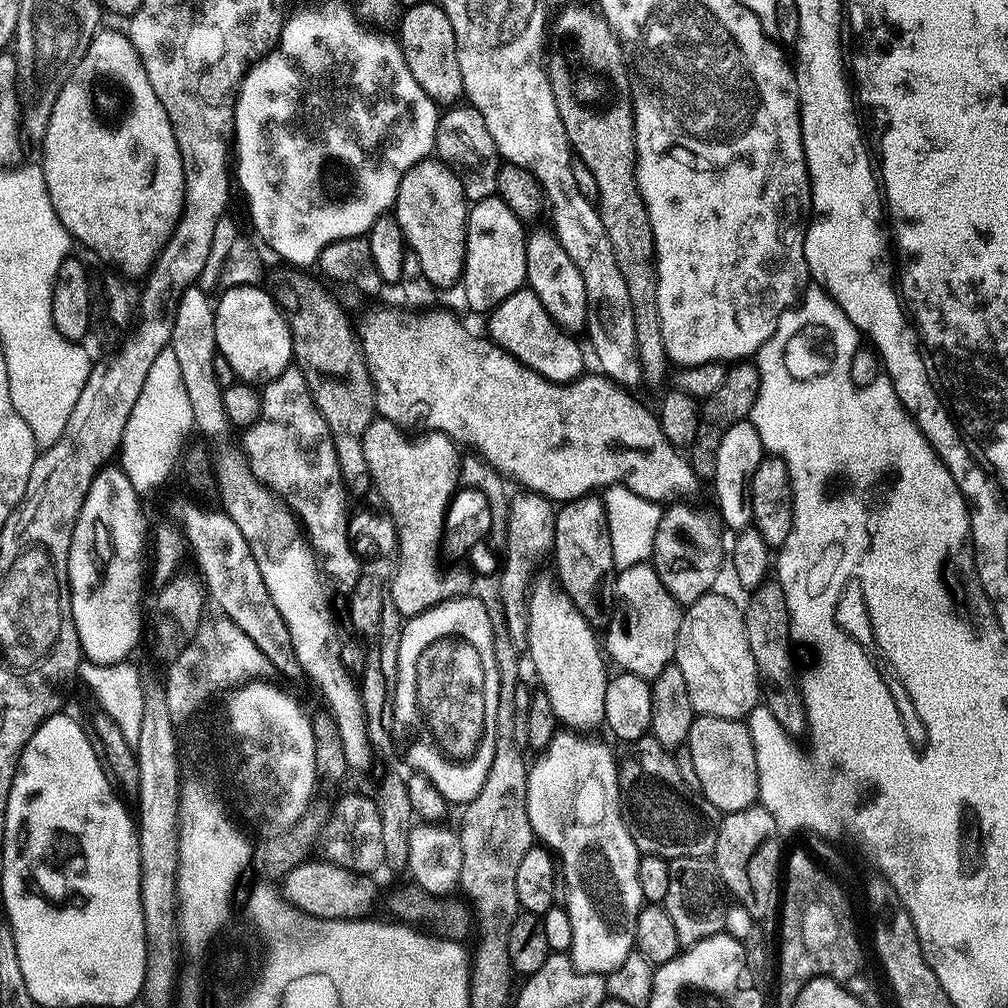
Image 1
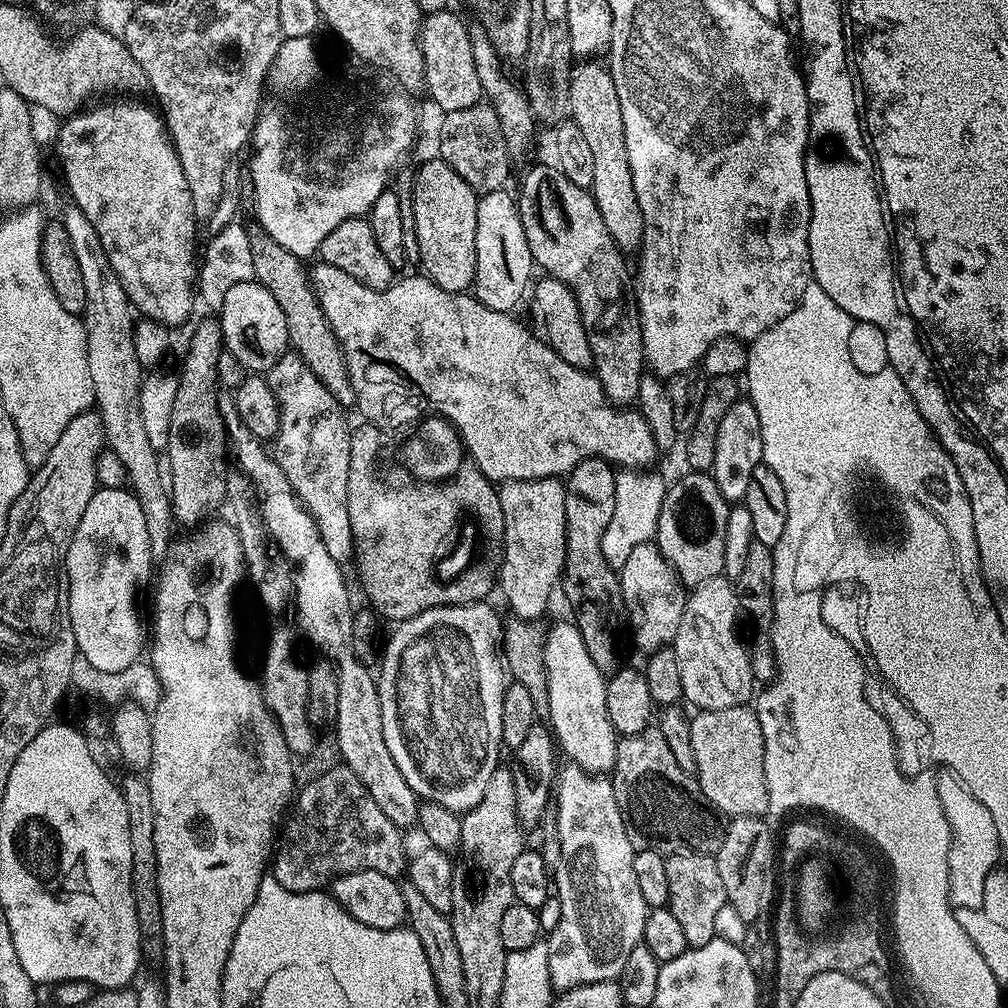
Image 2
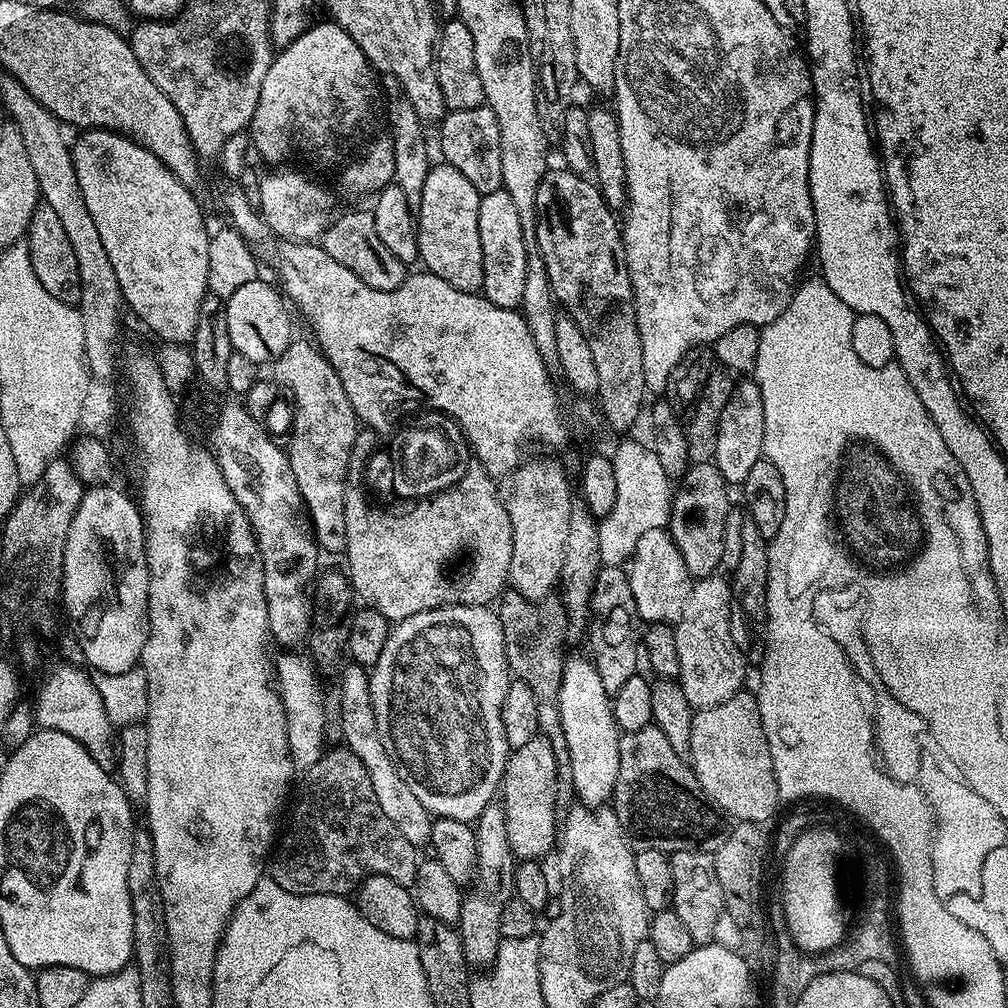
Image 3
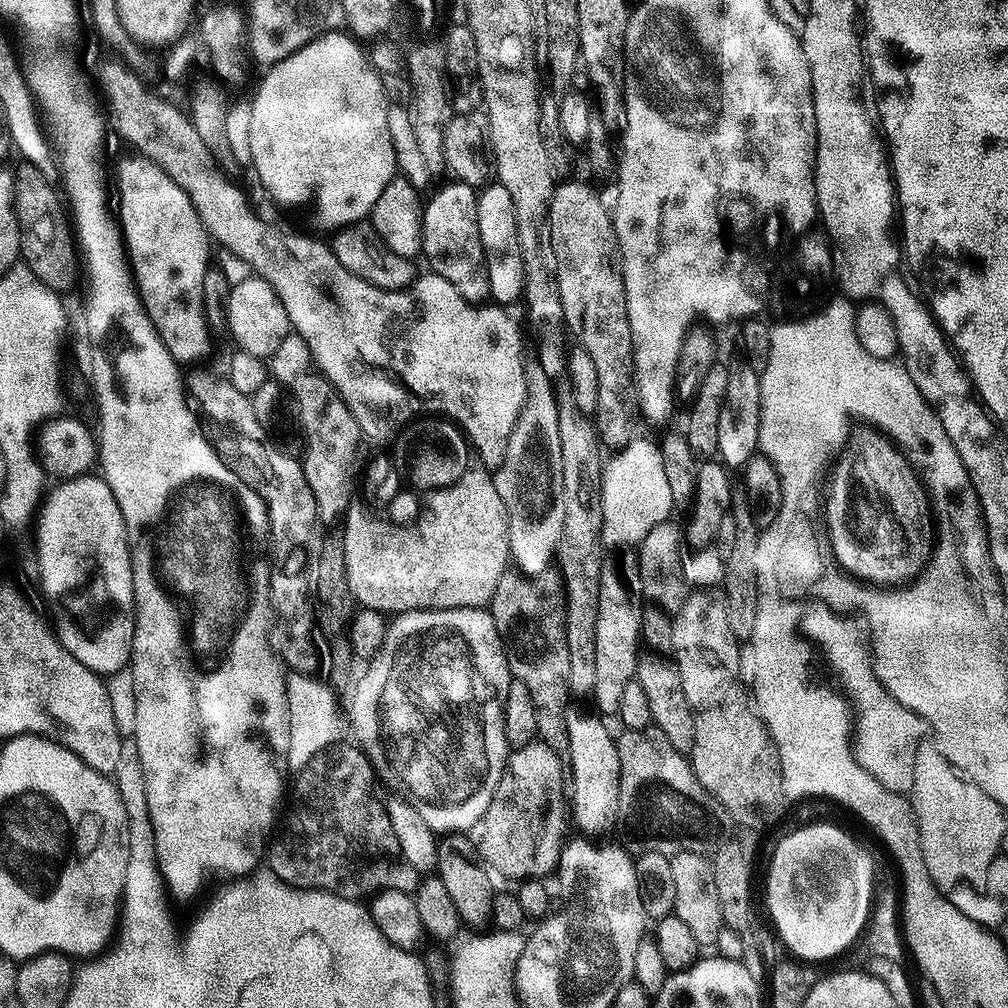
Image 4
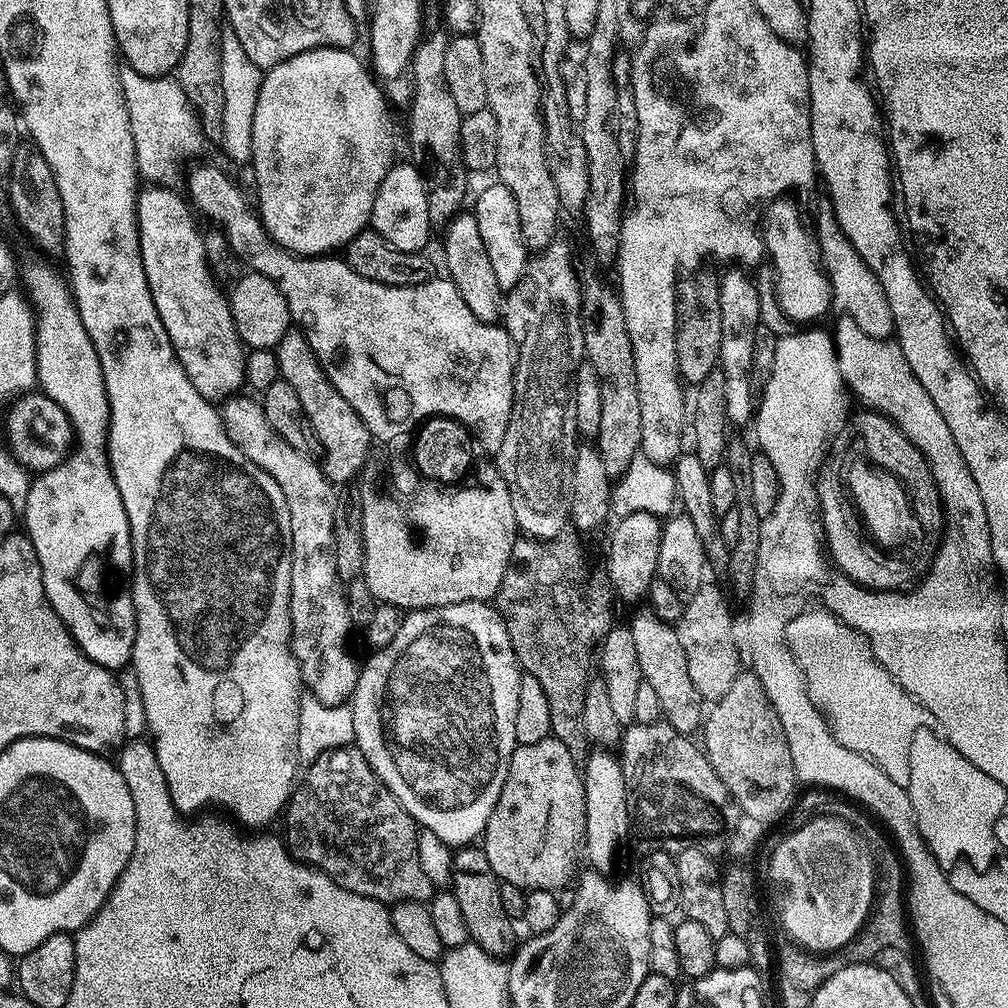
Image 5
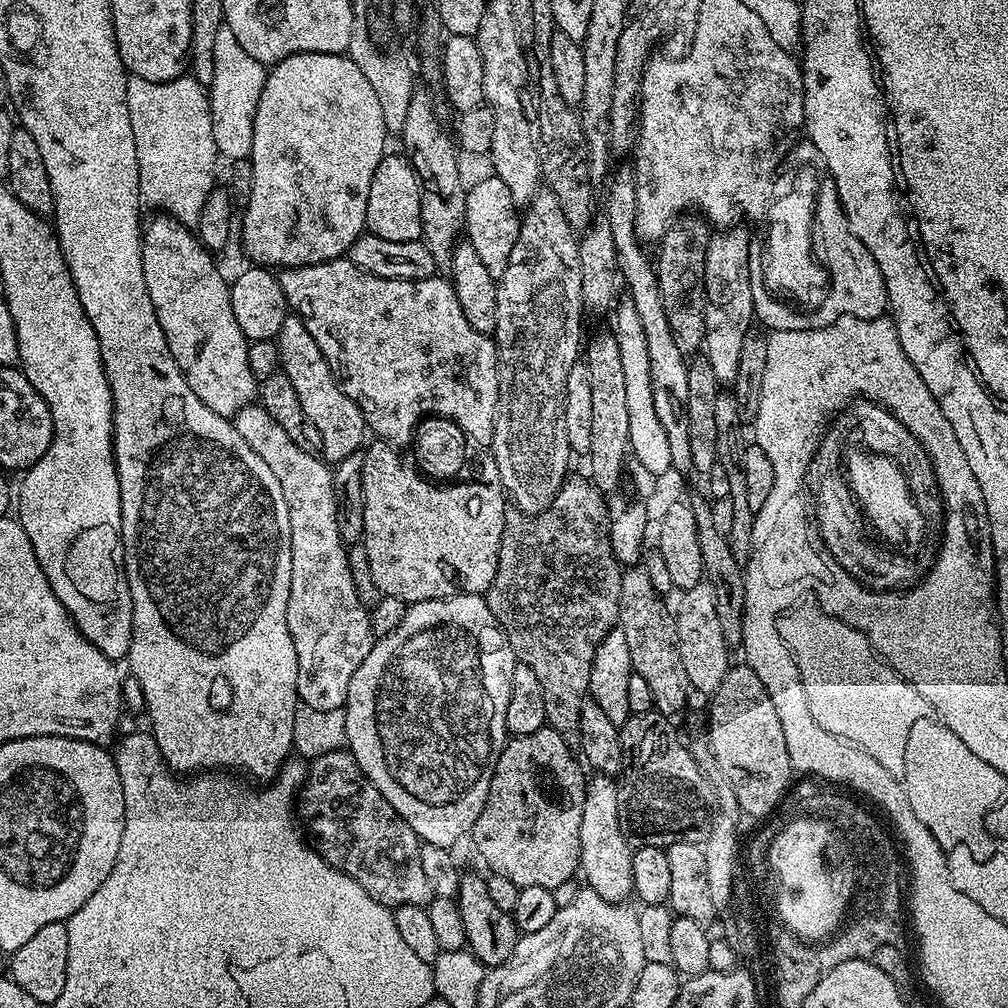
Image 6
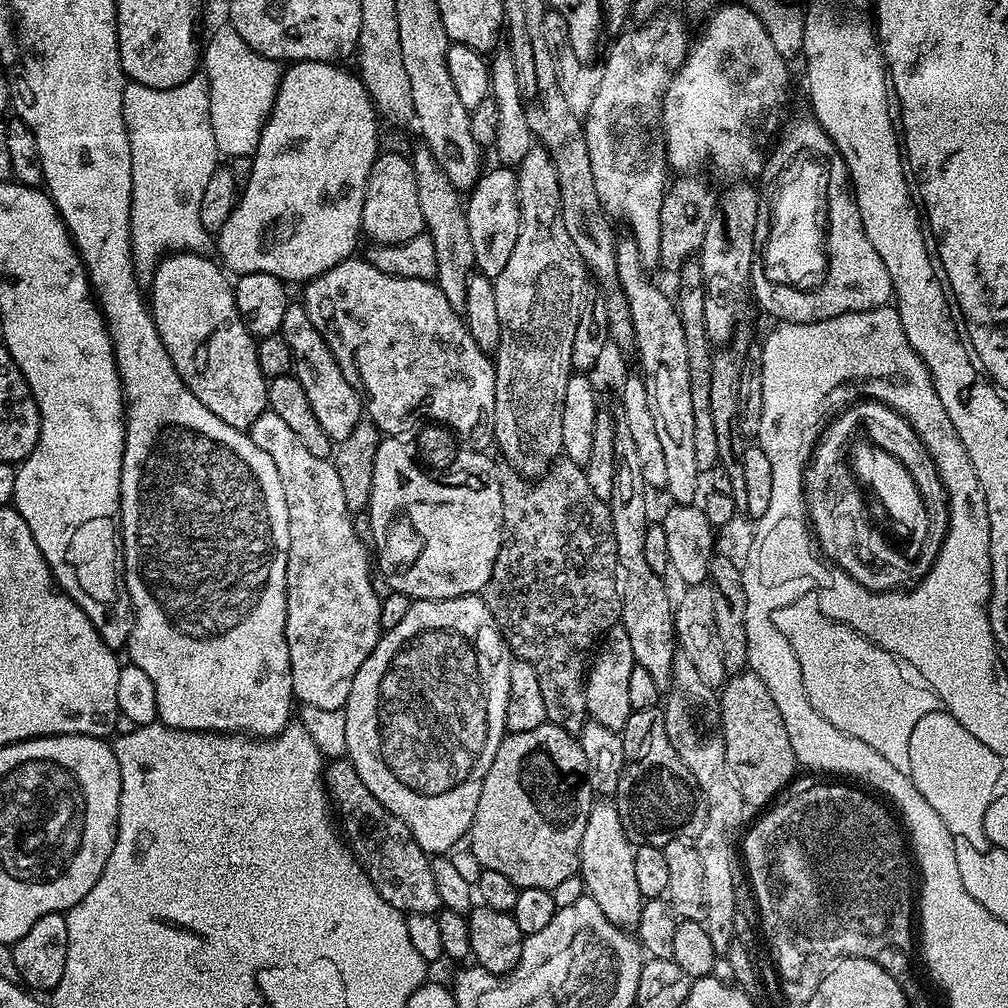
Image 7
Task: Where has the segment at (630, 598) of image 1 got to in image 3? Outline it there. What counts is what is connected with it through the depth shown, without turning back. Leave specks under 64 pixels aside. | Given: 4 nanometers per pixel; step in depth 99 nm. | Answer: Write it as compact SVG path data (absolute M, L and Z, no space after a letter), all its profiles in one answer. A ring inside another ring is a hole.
M667 528L646 530L646 534L638 538L638 546L634 546L634 554L626 565L626 571L630 590L634 594L637 617L645 625L675 625L694 580L689 576L686 562L682 562L682 554Z

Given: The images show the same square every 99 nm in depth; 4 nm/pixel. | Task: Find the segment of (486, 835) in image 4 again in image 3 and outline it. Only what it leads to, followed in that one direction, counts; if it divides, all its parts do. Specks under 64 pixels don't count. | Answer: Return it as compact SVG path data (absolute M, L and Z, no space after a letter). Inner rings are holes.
M537 735L526 742L526 746L518 746L508 753L508 761L504 767L502 781L502 803L506 814L506 838L517 861L540 860L548 851L555 849L558 844L558 829L554 820L554 790L555 790L554 749L545 736Z

